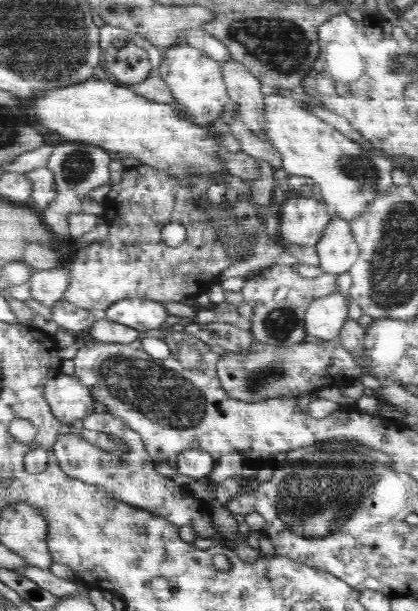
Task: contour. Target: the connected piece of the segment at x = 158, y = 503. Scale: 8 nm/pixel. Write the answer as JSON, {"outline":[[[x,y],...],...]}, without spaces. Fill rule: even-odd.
{"outline":[[[93,412],[82,421],[84,428],[108,434],[128,444],[126,446],[128,451],[124,455],[113,455],[99,446],[91,445],[79,432],[61,435],[54,444],[54,457],[60,469],[69,478],[96,484],[104,488],[113,498],[162,516],[179,527],[190,525],[191,528],[195,528],[197,538],[216,538],[210,521],[212,516],[210,502],[194,498],[187,486],[177,485],[173,479],[157,473],[155,462],[146,453],[144,442],[138,432],[131,430],[121,419],[108,412]]]}

